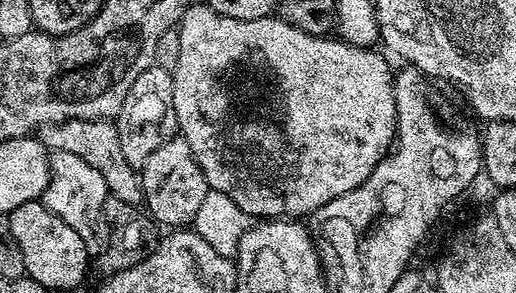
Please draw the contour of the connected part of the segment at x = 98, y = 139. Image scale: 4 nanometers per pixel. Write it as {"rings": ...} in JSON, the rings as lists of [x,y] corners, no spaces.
{"rings":[[[68,120],[56,126],[46,127],[40,133],[39,139],[50,150],[70,152],[75,154],[75,158],[83,158],[87,166],[95,166],[95,170],[103,174],[103,182],[107,182],[110,193],[123,198],[123,202],[136,205],[142,203],[138,169],[133,168],[123,158],[123,150],[119,147],[117,125],[113,120]]]}

